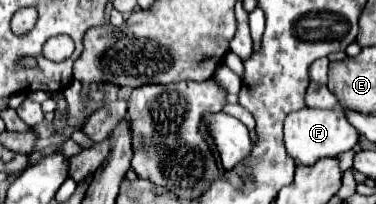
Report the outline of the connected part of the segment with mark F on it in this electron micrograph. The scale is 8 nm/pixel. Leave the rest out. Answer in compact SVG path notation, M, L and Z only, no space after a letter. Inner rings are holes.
M337 106L333 110L303 108L303 110L297 110L297 112L291 112L285 118L285 146L287 146L287 154L295 160L295 164L311 166L319 158L339 156L339 154L351 150L357 144L357 140L359 140L359 134L347 122L341 106Z

